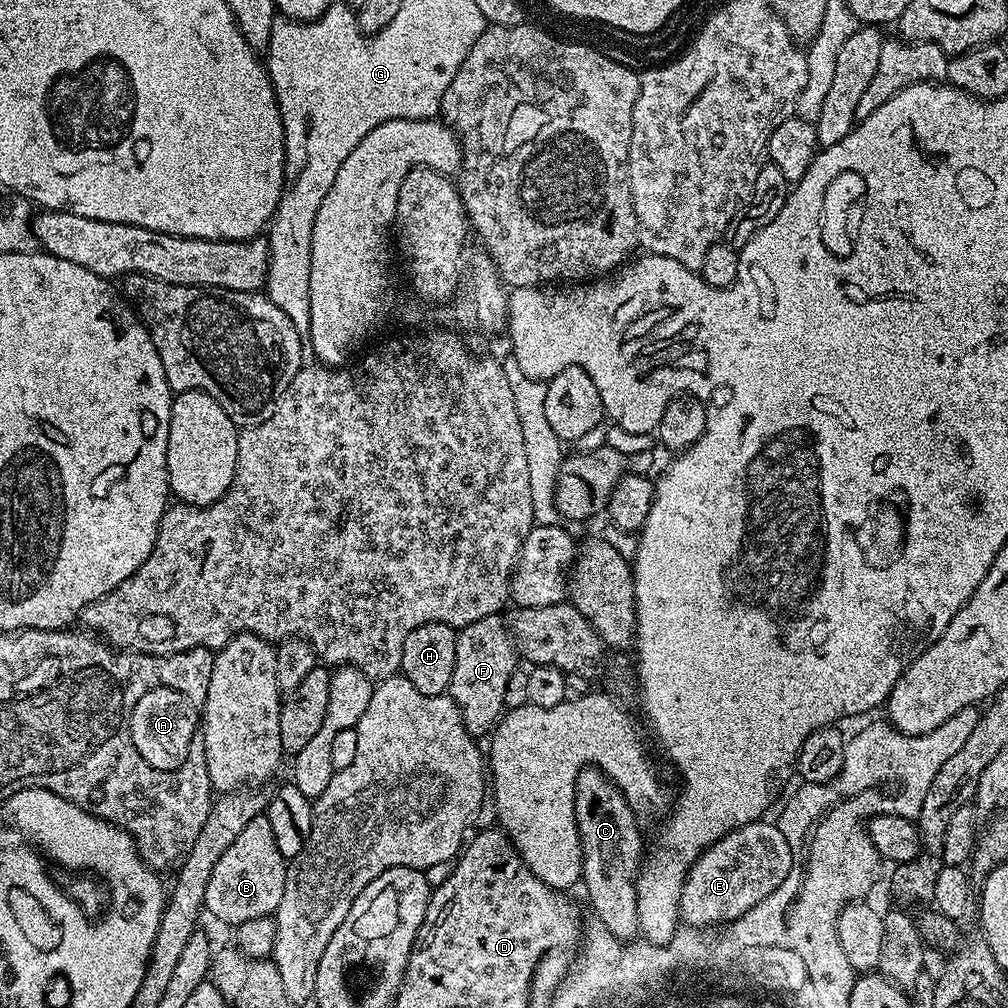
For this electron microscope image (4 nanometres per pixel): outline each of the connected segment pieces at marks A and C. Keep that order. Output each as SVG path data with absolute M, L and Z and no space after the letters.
M155 688L142 698L134 706L130 714L130 738L134 738L134 746L138 754L154 770L173 772L190 754L190 742L198 735L198 729L202 724L202 716L191 699L184 693L173 688Z
M595 766L583 768L578 774L574 814L582 846L582 888L588 891L592 906L600 915L599 923L617 940L627 942L640 932L636 879L640 877L646 847L636 825L638 817L620 793L620 787Z

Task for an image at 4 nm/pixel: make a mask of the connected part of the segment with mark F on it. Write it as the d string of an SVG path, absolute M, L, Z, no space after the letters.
M497 614L478 618L478 622L470 622L456 633L454 678L447 695L458 706L465 730L477 738L487 737L500 723L505 711L506 682L510 682L510 678L518 671L518 649L509 625L502 617Z

